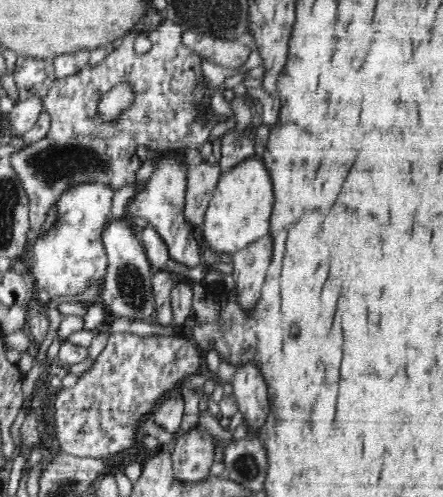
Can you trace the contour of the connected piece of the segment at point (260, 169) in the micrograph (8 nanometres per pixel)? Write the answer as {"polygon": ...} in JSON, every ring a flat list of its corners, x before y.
{"polygon":[[250,155,230,171,221,173,216,189,208,204,202,235,218,255,234,254,269,235,269,219,273,210,272,180,262,156]]}

